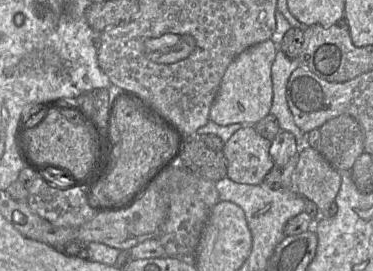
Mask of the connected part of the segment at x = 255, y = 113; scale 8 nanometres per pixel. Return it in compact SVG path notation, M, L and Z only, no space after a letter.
M272 39L255 44L240 53L228 66L210 108L210 119L221 126L256 124L270 114L273 88L271 69L276 56Z

